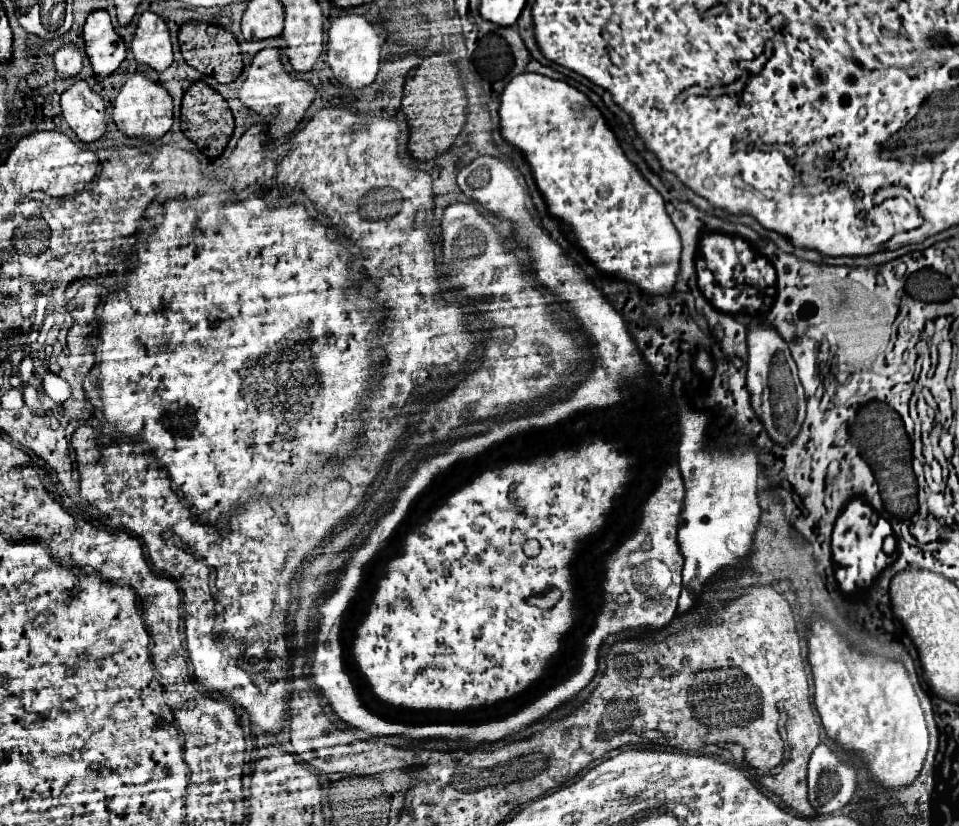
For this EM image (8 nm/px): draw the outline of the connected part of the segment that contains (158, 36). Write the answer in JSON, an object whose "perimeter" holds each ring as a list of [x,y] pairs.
{"perimeter":[[[151,10],[139,16],[131,52],[137,62],[163,72],[173,62],[173,46],[165,20]]]}

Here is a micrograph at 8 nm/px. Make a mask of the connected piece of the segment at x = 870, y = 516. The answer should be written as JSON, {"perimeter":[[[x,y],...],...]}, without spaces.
{"perimeter":[[[855,496],[843,506],[833,526],[831,548],[833,548],[833,562],[835,562],[833,564],[835,578],[845,594],[851,594],[861,588],[869,588],[871,582],[893,562],[893,558],[883,552],[883,540],[891,534],[893,534],[891,524],[883,516],[879,516],[865,498]]]}

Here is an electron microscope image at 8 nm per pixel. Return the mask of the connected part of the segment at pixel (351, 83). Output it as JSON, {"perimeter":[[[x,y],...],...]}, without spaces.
{"perimeter":[[[343,14],[343,16],[335,18],[329,28],[329,42],[327,42],[327,62],[329,62],[335,78],[349,88],[369,86],[379,72],[381,44],[383,44],[383,36],[377,32],[375,24],[369,22],[365,16]]]}

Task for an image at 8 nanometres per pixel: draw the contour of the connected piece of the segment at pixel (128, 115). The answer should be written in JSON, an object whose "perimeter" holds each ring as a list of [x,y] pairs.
{"perimeter":[[[135,72],[123,84],[113,104],[113,120],[127,136],[143,136],[147,140],[161,138],[173,124],[173,98],[159,82],[151,82],[143,72]]]}

